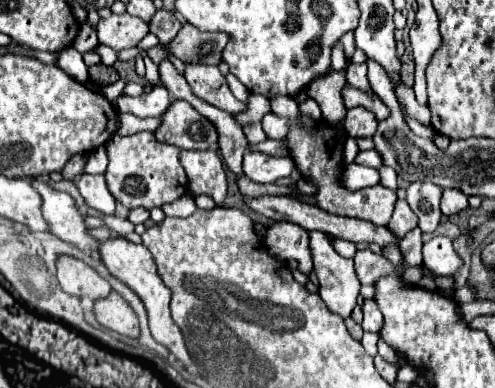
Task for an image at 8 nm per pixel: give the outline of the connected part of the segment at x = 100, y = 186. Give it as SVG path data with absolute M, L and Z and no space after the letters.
M82 174L78 184L80 184L80 194L90 208L94 208L102 214L114 214L116 212L116 202L114 202L112 194L108 192L102 174L100 176Z

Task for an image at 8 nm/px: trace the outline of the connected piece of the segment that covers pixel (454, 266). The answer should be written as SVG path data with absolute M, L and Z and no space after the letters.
M438 236L424 244L424 266L434 276L451 276L462 268L462 264L464 262L456 254L450 238Z

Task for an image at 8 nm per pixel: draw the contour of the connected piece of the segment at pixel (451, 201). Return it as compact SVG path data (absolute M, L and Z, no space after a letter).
M444 190L440 208L442 208L442 214L446 214L446 216L458 214L460 210L468 208L468 198L460 190Z

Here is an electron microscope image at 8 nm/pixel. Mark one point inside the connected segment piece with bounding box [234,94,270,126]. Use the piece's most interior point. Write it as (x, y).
(257, 106)

